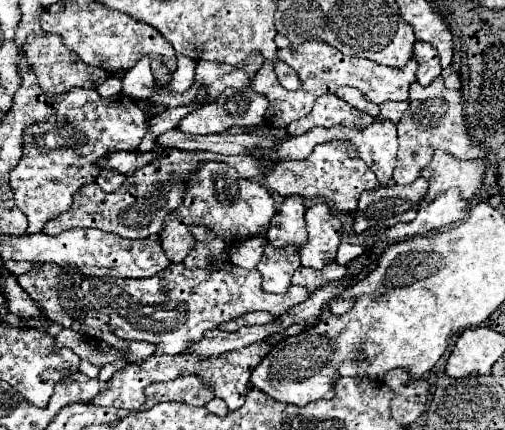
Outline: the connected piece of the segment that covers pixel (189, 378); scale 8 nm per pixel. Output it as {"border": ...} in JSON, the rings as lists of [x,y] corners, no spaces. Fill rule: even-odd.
{"border":[[[183,375],[175,381],[165,381],[165,383],[151,383],[145,389],[145,405],[141,405],[139,411],[151,409],[155,403],[163,401],[177,401],[177,403],[187,403],[187,405],[207,405],[215,393],[211,387],[199,381],[195,375]]]}

